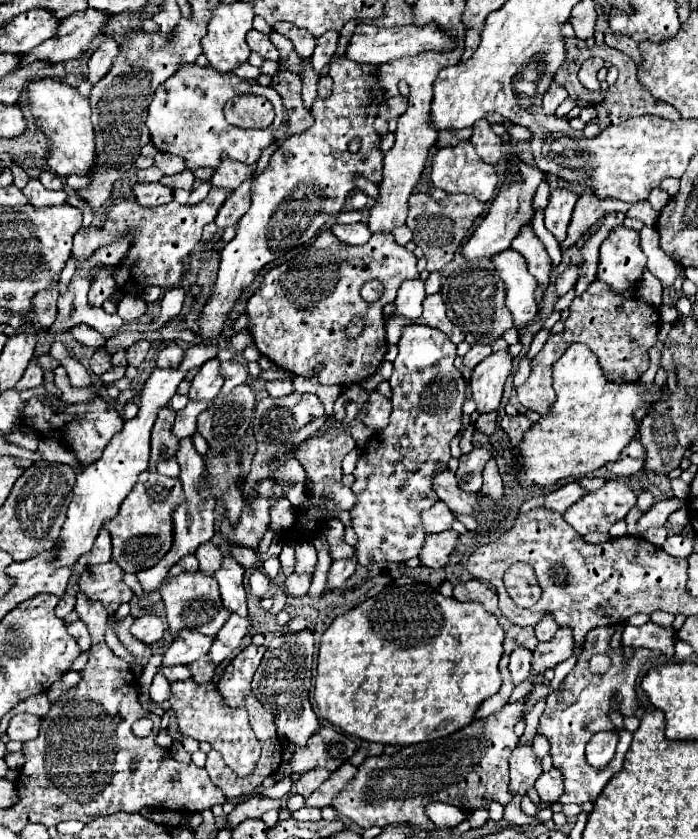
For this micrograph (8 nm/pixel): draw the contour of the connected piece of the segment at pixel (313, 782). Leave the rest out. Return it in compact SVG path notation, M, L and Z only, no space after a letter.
M313 769L313 771L307 771L303 773L297 781L295 781L295 791L307 799L323 781L327 781L329 777L329 771L327 769Z

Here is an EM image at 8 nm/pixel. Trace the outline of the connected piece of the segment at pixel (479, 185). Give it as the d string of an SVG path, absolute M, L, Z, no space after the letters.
M459 141L459 145L453 149L449 147L439 149L431 163L431 183L447 193L469 193L469 195L475 195L479 201L489 201L495 195L497 181L499 181L499 175L493 169L493 165L487 165L485 161L481 161L475 149L471 149L469 141Z

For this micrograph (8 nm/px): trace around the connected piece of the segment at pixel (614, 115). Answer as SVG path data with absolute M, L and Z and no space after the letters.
M571 37L567 39L567 65L563 69L559 69L555 73L555 81L567 89L569 93L569 99L575 99L579 107L595 107L597 109L597 125L601 129L605 129L607 125L619 125L631 117L639 117L639 115L657 115L657 117L665 117L665 119L679 119L679 113L673 105L669 103L663 103L663 101L655 101L653 95L639 83L639 77L637 77L637 69L635 69L635 63L627 57L627 55L621 55L619 53L619 77L613 85L609 85L605 91L599 89L599 91L589 91L581 85L581 81L577 79L577 71L581 67L581 63L587 59L587 49L583 45L581 39L577 37Z

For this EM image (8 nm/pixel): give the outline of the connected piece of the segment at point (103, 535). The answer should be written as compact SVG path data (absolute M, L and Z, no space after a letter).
M103 527L93 543L93 549L79 559L79 565L87 567L87 565L97 565L97 563L107 563L107 561L111 561L111 535Z

